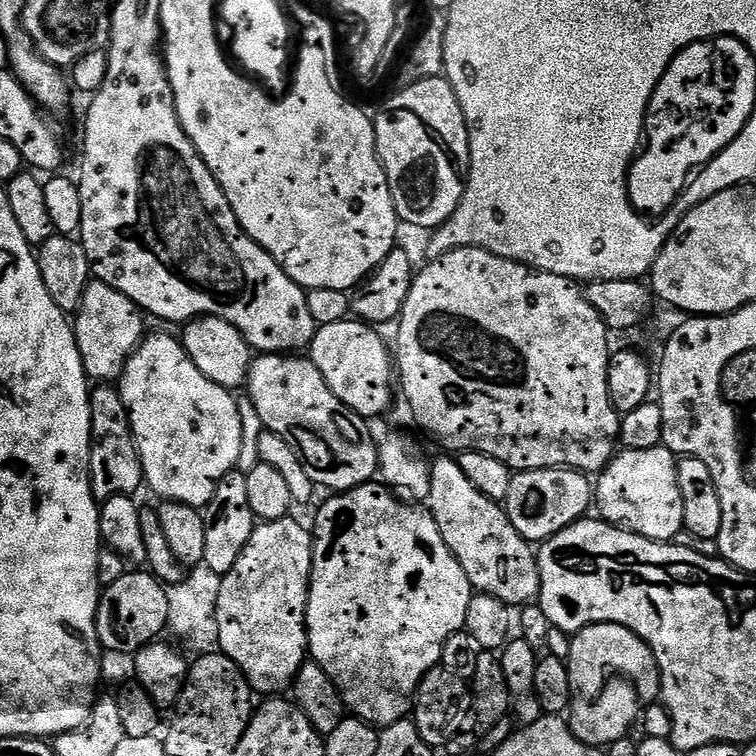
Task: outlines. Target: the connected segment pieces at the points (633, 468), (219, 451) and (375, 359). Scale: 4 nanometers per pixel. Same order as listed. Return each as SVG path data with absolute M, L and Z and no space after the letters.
M663 446L650 450L624 448L617 451L607 468L599 473L594 484L594 508L599 519L626 532L633 532L651 540L672 542L684 531L682 518L682 490L678 490L678 457Z
M156 332L145 335L140 341L139 348L129 356L124 372L120 375L118 381L120 397L128 411L130 418L130 426L132 433L136 439L136 449L140 455L142 462L142 470L144 471L144 484L152 487L164 502L173 504L185 504L191 508L205 509L208 507L210 498L214 498L214 490L216 489L216 481L221 480L228 472L236 468L238 462L238 454L242 454L242 414L240 413L240 405L237 397L229 389L218 386L218 382L210 382L210 378L206 378L206 374L202 374L202 370L198 370L198 366L194 366L194 362L190 358L190 354L186 354L183 343L179 339L176 340L172 336L167 336L164 332Z
M349 318L342 322L319 325L310 345L310 359L326 378L326 386L347 408L359 416L373 418L380 416L392 404L394 388L394 360L390 348L384 345L377 329L363 320Z

